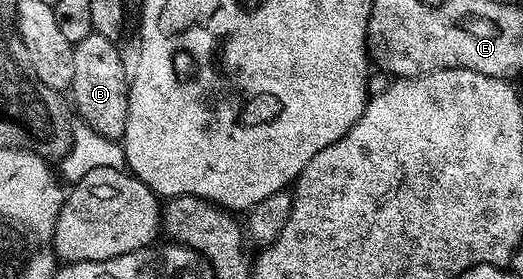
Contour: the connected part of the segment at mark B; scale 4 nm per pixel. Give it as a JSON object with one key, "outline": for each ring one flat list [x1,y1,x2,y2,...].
{"outline":[[94,33,88,34,72,47,74,80,70,91,71,105,81,123,88,125,95,133,113,140,123,139,128,115,130,74,129,71,124,71,120,48,117,43,106,40,106,36,98,36]]}

